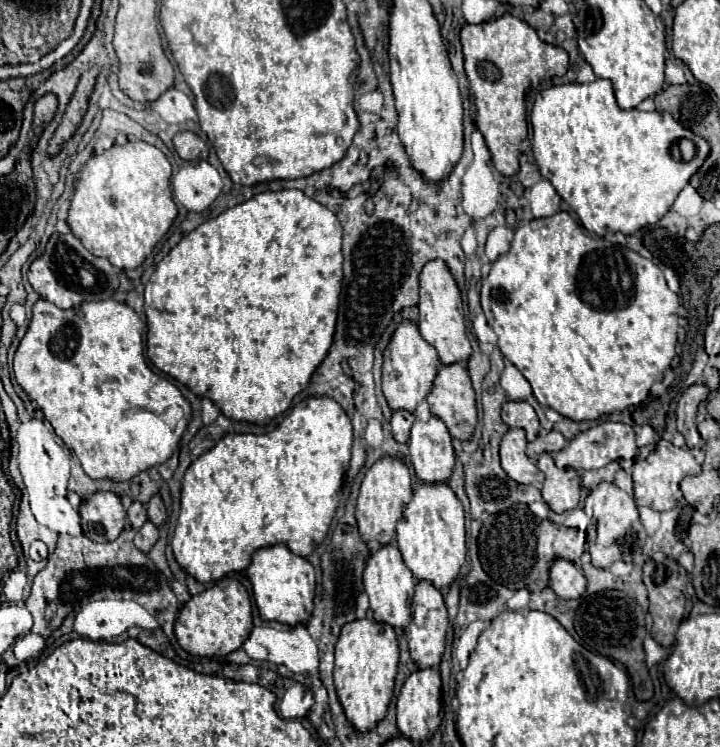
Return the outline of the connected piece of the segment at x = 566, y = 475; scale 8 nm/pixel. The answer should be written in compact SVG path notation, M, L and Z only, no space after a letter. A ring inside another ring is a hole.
M541 453L537 467L543 471L543 499L555 513L575 509L581 495L581 481L575 469L559 469L549 453Z

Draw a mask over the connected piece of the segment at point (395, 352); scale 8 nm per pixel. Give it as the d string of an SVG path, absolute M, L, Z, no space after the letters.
M401 321L391 343L383 353L383 395L387 399L389 409L393 413L395 411L415 413L417 405L427 399L439 367L441 363L439 363L437 351L429 343L425 343L417 325L409 321Z

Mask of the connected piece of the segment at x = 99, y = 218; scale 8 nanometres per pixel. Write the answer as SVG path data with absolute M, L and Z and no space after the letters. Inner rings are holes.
M127 141L125 145L113 145L111 149L105 149L103 153L95 153L89 157L89 161L81 167L79 171L79 185L75 187L75 193L73 193L73 199L71 199L71 207L69 207L69 217L67 217L67 225L71 227L71 231L75 233L75 237L81 239L83 247L87 251L91 251L93 255L97 257L105 257L111 261L111 265L119 267L119 269L135 269L143 263L143 259L153 251L153 247L161 241L161 237L169 231L173 219L177 217L177 205L173 203L173 195L171 195L171 163L169 159L165 157L165 153L157 147L153 147L151 143L145 143L145 141Z

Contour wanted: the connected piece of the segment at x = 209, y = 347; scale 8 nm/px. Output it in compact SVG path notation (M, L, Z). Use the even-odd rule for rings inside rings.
M281 189L281 191L263 191L249 201L235 205L221 213L219 217L207 219L195 231L185 235L155 267L149 283L145 285L145 315L147 315L147 355L155 367L163 373L175 377L185 387L189 387L199 397L209 397L225 417L235 421L249 421L263 425L269 419L285 413L291 407L293 397L303 391L317 369L325 359L335 333L335 317L339 307L341 279L343 279L343 253L341 253L341 223L327 207L313 201L299 189Z

